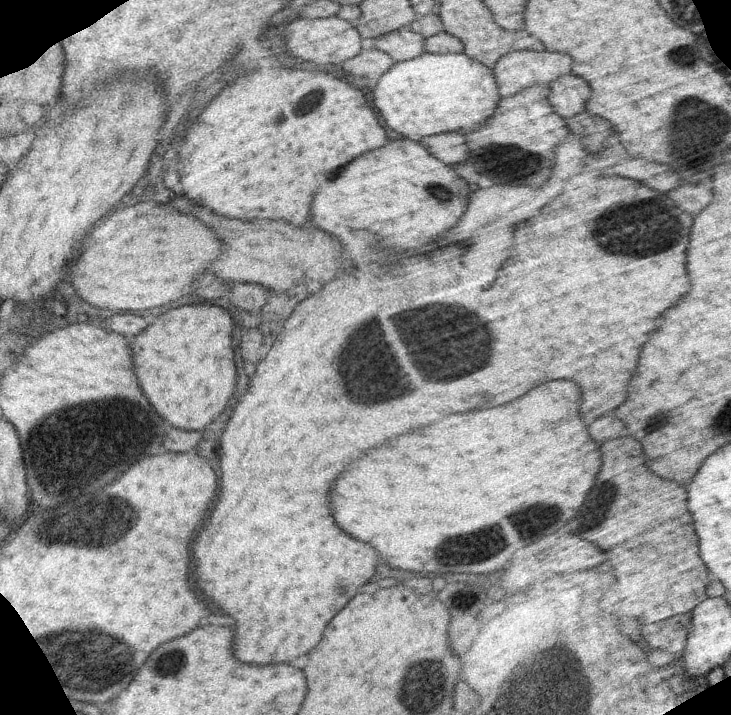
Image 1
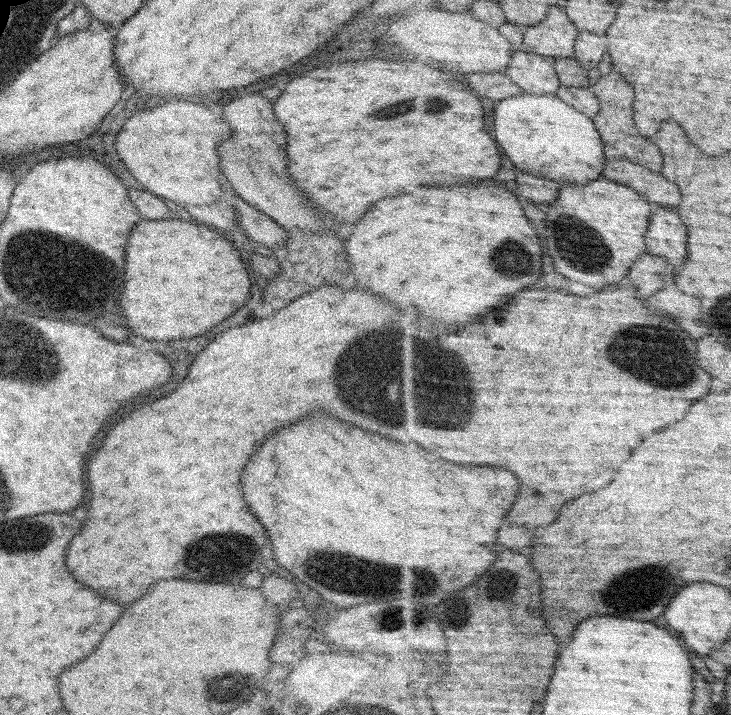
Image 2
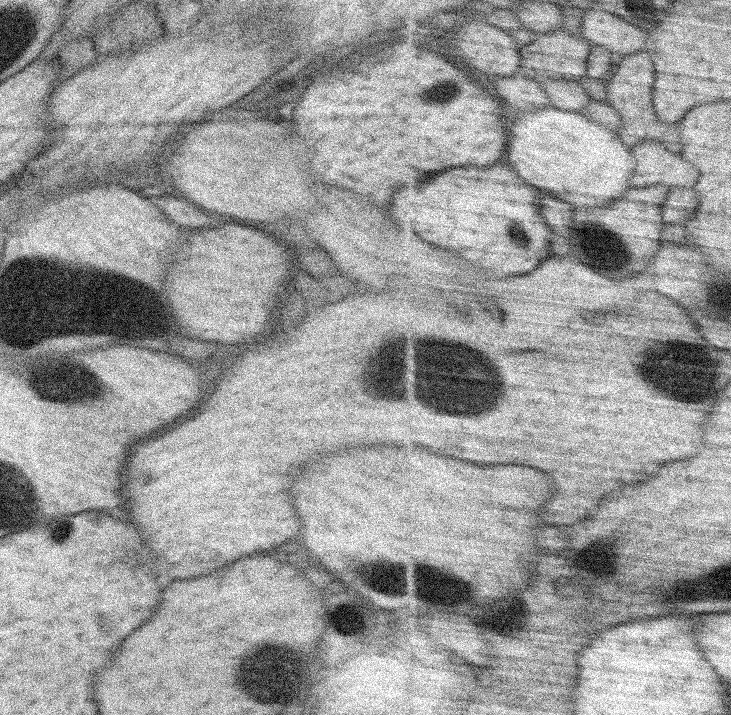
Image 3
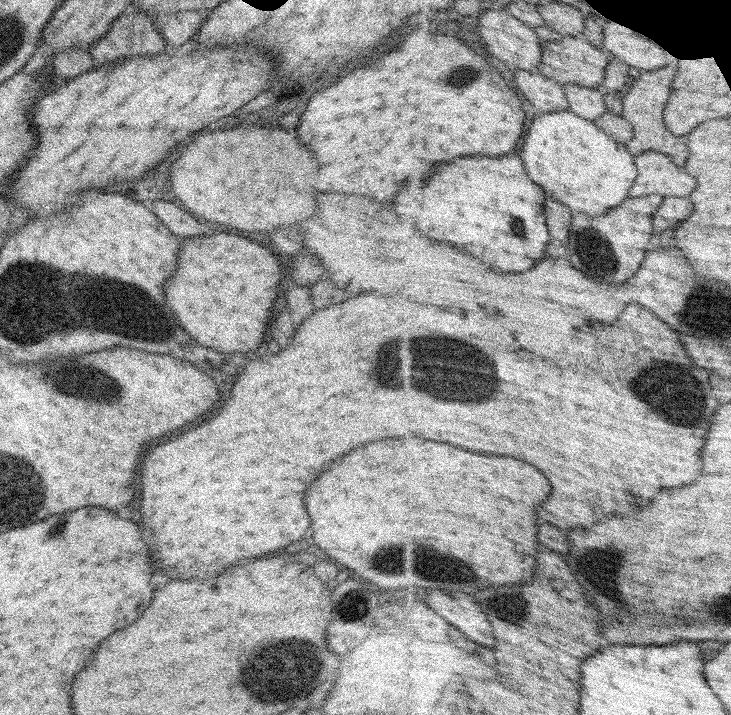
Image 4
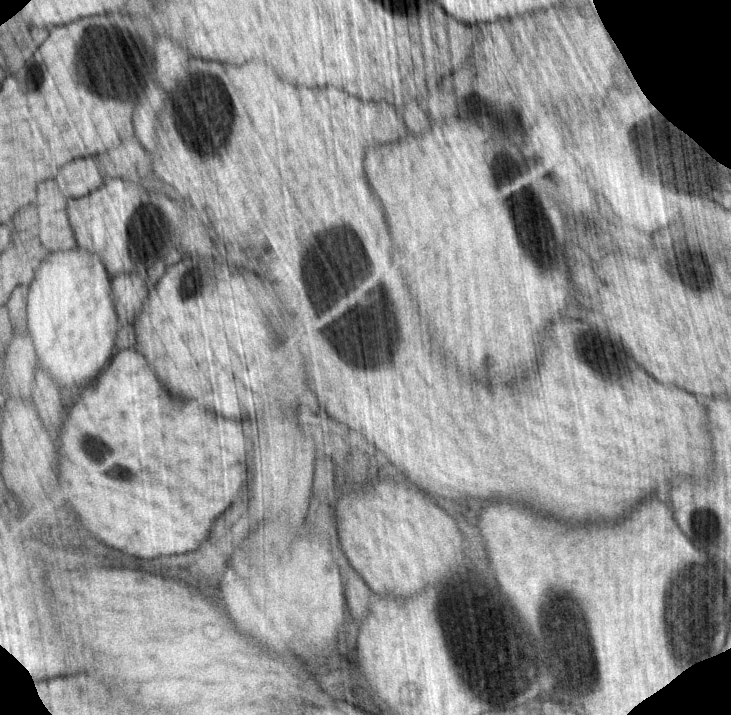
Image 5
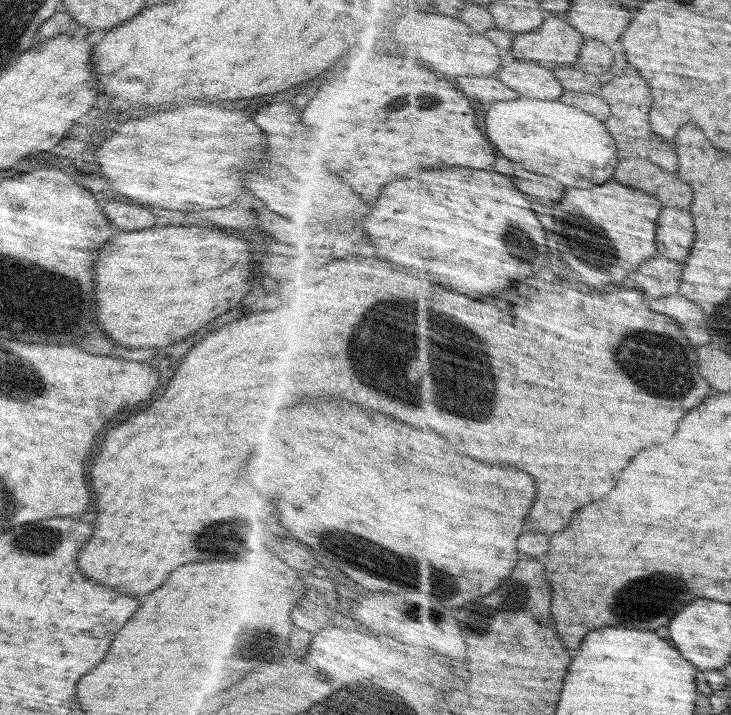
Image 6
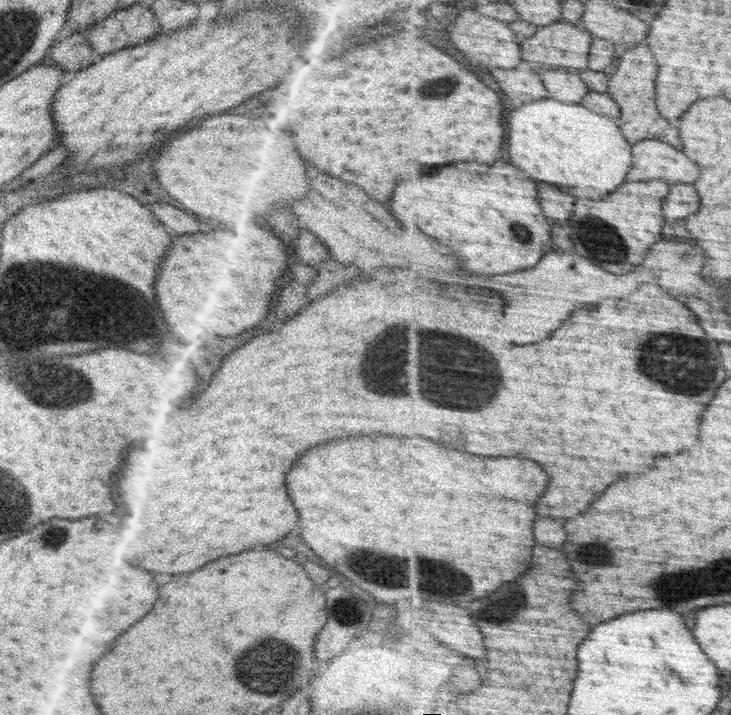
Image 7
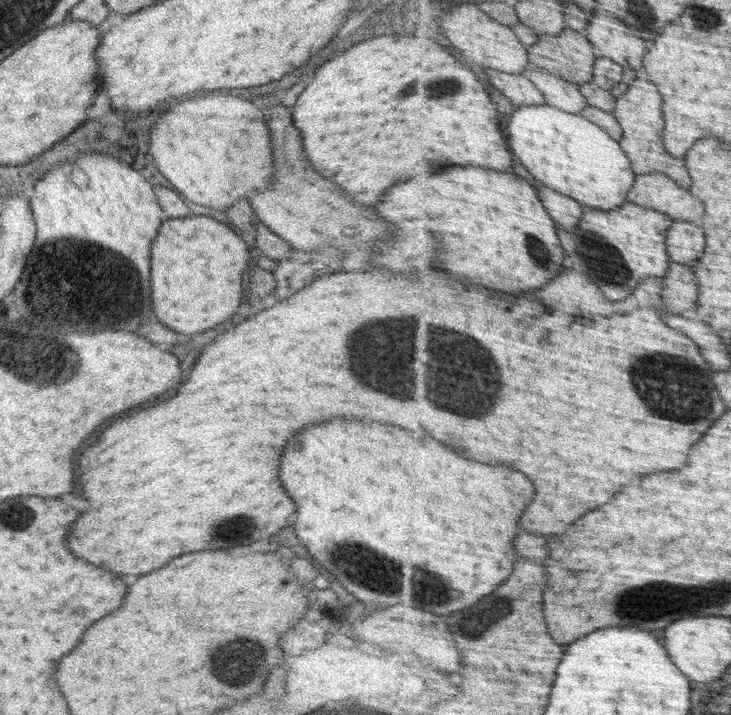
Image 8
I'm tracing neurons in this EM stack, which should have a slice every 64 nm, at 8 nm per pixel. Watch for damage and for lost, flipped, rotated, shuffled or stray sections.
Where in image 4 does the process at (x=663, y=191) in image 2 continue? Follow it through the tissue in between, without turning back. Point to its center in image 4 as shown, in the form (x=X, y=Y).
(x=658, y=175)

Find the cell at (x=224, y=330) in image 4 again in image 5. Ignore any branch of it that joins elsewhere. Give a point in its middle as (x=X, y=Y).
(x=396, y=539)

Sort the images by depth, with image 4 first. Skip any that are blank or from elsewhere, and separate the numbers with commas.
4, 3, 7, 1, 8, 5, 6, 2

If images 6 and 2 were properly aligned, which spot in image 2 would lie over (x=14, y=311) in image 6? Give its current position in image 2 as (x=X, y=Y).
(x=52, y=290)

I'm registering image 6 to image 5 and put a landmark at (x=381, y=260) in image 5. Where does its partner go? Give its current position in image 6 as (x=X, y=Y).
(x=439, y=422)

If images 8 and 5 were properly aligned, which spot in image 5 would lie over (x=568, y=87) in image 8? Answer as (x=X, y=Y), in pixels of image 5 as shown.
(x=10, y=351)

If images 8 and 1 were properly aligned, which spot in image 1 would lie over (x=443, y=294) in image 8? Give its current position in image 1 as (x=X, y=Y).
(x=385, y=281)

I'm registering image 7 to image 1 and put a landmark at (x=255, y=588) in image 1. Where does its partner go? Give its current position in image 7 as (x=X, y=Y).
(x=160, y=497)

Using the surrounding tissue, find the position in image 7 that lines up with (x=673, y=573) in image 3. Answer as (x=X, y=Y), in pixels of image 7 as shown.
(x=676, y=566)

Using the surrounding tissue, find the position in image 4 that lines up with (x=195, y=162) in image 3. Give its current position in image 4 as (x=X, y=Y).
(x=186, y=169)

